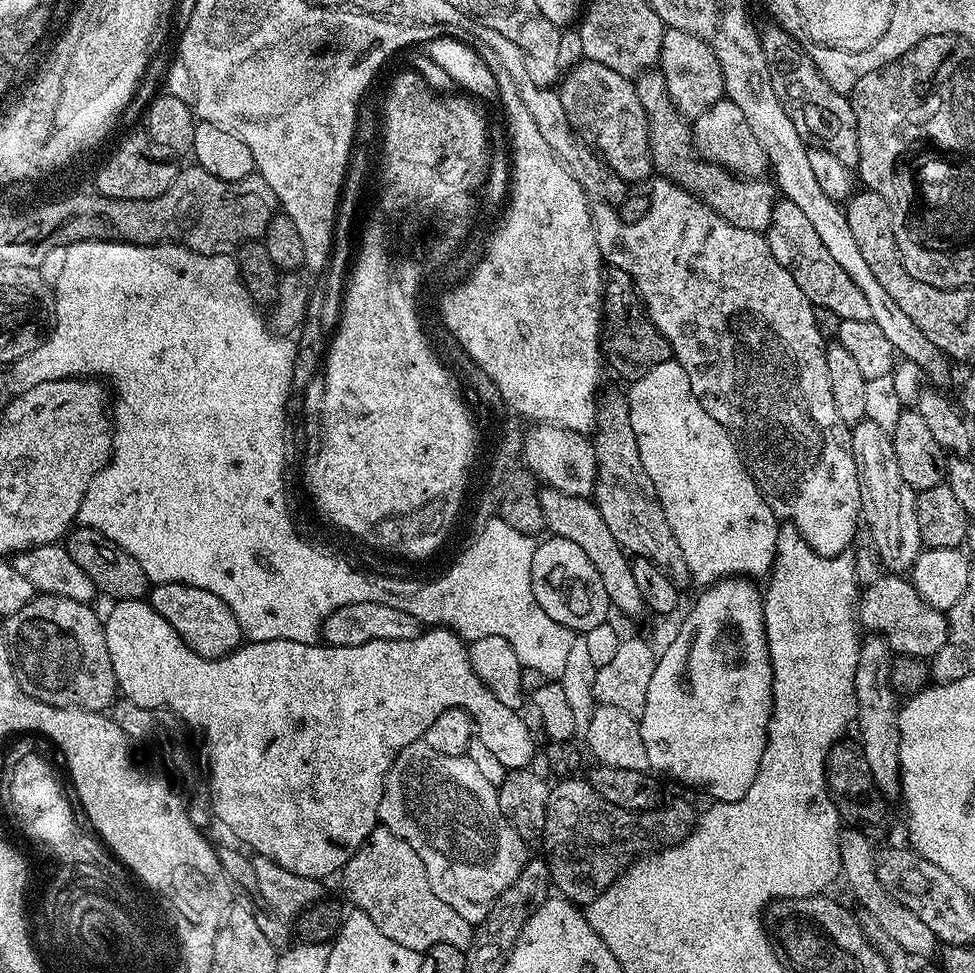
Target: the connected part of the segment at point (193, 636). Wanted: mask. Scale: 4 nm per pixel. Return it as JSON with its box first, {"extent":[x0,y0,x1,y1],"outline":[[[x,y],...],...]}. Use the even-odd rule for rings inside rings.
{"extent":[146,584,241,660],"outline":[[[158,584],[149,591],[146,599],[154,610],[158,610],[158,614],[162,614],[162,618],[166,618],[166,622],[170,622],[170,626],[174,626],[174,630],[178,630],[180,639],[207,660],[219,660],[241,647],[238,618],[234,618],[230,606],[222,602],[218,594],[210,594],[210,590],[189,584]]]}

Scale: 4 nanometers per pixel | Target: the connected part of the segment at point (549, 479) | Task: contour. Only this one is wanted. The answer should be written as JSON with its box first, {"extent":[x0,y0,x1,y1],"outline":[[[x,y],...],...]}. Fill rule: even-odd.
{"extent":[523,424,596,497],"outline":[[[536,424],[524,436],[523,463],[547,487],[571,496],[591,497],[596,491],[596,445],[583,432],[571,432],[553,424]]]}

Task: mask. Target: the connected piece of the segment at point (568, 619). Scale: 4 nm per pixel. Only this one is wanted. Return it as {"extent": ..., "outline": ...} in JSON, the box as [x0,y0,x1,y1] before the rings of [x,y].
{"extent":[531,535,610,634],"outline":[[[549,535],[547,539],[539,541],[531,559],[531,586],[535,601],[546,610],[546,614],[550,614],[550,618],[554,618],[554,622],[571,628],[576,634],[586,633],[605,623],[610,613],[608,595],[590,558],[586,558],[586,553],[566,538]]]}

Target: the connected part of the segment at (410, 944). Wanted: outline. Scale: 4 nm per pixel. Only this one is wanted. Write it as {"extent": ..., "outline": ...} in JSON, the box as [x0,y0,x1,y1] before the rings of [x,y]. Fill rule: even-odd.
{"extent":[342,826,474,954],"outline":[[[377,826],[375,830],[366,838],[366,842],[350,857],[347,864],[342,869],[344,876],[344,888],[348,891],[348,896],[352,899],[351,907],[362,911],[368,915],[370,922],[386,934],[398,946],[406,946],[410,950],[421,954],[427,953],[434,946],[445,944],[446,946],[458,946],[467,950],[471,946],[474,925],[466,922],[462,914],[455,910],[450,910],[438,894],[430,886],[430,878],[426,878],[426,866],[422,866],[422,858],[414,854],[414,846],[403,836],[394,834],[388,828]]]}

